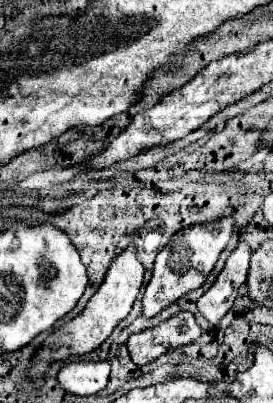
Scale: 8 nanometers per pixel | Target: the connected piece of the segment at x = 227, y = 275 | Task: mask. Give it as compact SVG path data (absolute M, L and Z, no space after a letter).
M238 243L238 247L228 257L222 273L214 281L214 285L198 299L198 311L200 315L216 325L232 307L240 285L246 283L248 275L248 263L250 263L250 247L248 243Z

